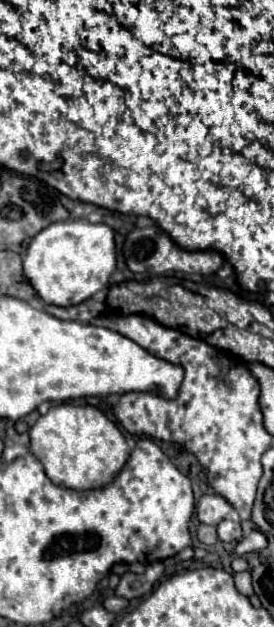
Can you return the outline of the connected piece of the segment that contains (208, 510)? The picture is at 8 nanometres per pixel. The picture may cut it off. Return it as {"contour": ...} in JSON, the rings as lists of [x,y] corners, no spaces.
{"contour":[[[216,493],[202,495],[196,505],[198,519],[206,525],[218,525],[230,513],[230,509],[232,509],[230,503],[222,495],[216,495]]]}

